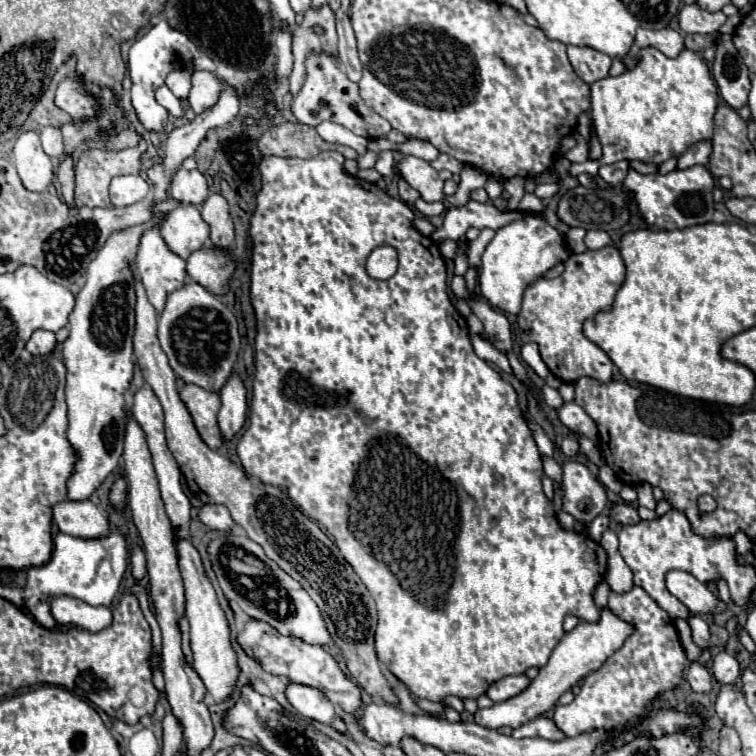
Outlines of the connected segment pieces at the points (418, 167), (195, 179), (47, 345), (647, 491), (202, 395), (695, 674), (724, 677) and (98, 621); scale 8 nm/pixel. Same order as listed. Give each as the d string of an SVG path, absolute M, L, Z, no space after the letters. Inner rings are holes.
M405 156L399 162L399 174L421 194L425 202L443 200L443 180L439 178L437 170L429 166L429 162L415 156Z
M185 168L177 170L169 192L173 200L183 204L193 204L193 206L199 206L209 196L205 176L199 170L185 170Z
M35 330L27 342L27 352L47 356L55 348L55 334L49 330Z
M641 483L637 485L639 505L655 510L657 502L653 496L652 490L653 487L649 483Z
M187 384L179 390L179 396L191 414L195 428L201 434L201 440L209 448L217 450L223 444L219 428L217 428L217 412L221 408L219 394L207 392L195 384Z
M699 662L691 664L691 668L687 672L687 680L689 680L691 688L695 692L699 692L699 694L711 694L711 690L713 690L713 676L711 676L711 672Z
M721 650L713 656L713 672L715 672L715 678L719 680L719 684L731 684L741 676L739 662L725 650Z
M59 596L51 602L51 612L59 624L79 626L89 632L101 632L113 622L113 614L107 606L89 606L77 598Z

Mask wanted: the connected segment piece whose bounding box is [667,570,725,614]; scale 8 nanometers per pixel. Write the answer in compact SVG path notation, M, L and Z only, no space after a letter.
M669 570L667 574L667 590L677 596L681 602L690 602L690 609L694 609L694 614L706 614L708 612L721 612L725 610L725 604L715 598L705 584L701 584L695 576L689 572L677 572Z

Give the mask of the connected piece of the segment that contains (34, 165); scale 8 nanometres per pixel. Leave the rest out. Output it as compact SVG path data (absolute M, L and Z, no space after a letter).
M37 132L19 134L13 148L13 164L27 190L43 192L53 180L53 164L43 152Z

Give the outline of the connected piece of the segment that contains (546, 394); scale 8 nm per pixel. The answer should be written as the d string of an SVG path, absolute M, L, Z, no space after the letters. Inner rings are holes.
M549 386L543 388L543 400L545 400L551 408L555 408L555 410L559 410L559 408L563 406L563 400L561 400L559 392L553 390L553 388L549 388Z

